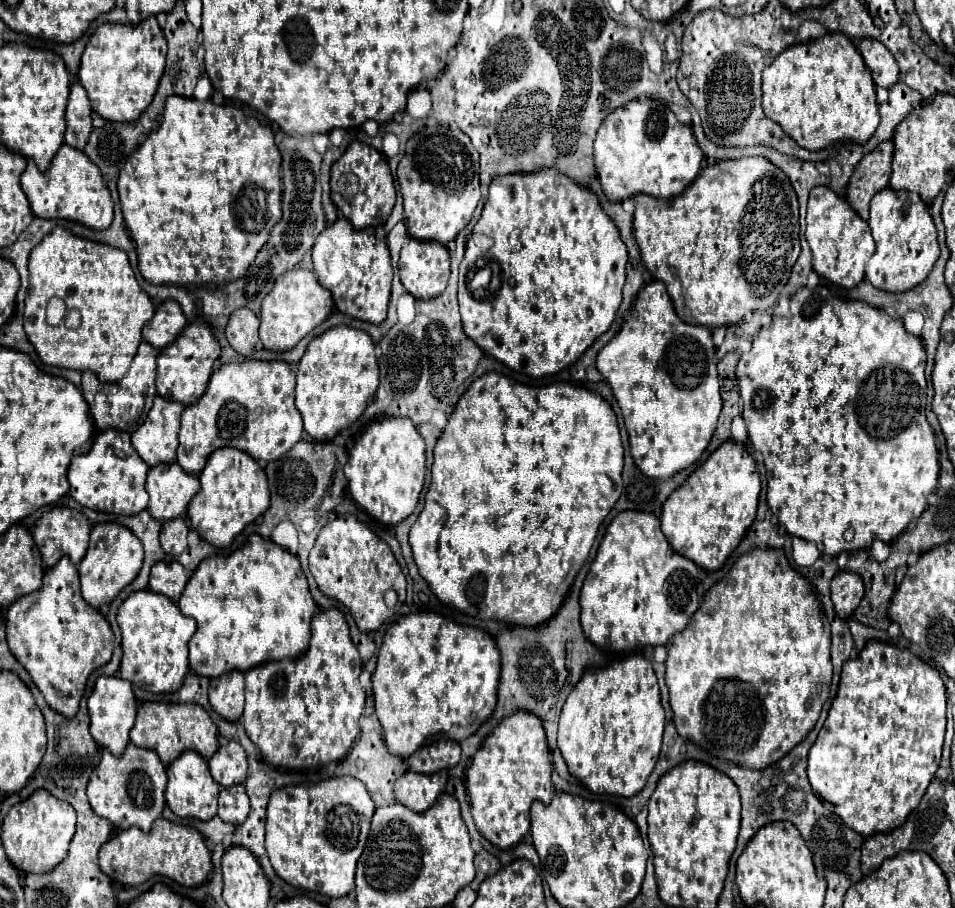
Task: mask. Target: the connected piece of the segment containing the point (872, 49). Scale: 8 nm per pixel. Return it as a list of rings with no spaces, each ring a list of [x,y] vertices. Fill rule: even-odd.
[[[860,39],[858,41],[858,49],[864,57],[864,63],[872,69],[872,77],[876,81],[876,85],[890,89],[898,83],[898,65],[894,55],[880,43],[880,41],[872,41],[872,39]]]

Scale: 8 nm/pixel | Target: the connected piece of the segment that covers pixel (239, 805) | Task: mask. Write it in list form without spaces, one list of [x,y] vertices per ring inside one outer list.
[[[232,785],[220,791],[218,817],[224,823],[232,823],[232,825],[244,823],[244,819],[248,817],[248,809],[250,809],[250,803],[244,791],[244,785]]]

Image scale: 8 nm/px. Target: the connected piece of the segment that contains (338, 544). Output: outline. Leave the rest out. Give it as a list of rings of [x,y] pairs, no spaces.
[[[338,515],[334,521],[324,525],[308,561],[318,589],[350,609],[358,629],[364,633],[378,631],[406,599],[406,577],[390,547],[354,515]]]

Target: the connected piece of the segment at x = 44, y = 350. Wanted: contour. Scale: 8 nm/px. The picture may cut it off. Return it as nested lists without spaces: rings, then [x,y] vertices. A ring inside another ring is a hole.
[[[54,229],[36,249],[30,253],[30,287],[24,309],[24,331],[34,345],[38,357],[46,365],[90,371],[100,383],[118,383],[130,369],[130,361],[142,343],[142,327],[152,319],[154,305],[148,293],[138,285],[136,275],[128,263],[128,255],[122,249],[86,241],[74,237],[66,229]],[[52,297],[60,297],[66,303],[63,321],[52,327],[46,323],[46,303]]]

